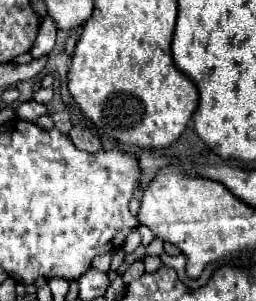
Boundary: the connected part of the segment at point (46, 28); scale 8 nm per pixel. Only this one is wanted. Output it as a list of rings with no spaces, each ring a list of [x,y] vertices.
[[[46,16],[42,20],[42,24],[40,24],[38,38],[36,38],[36,42],[34,42],[32,50],[30,50],[32,58],[40,58],[40,56],[46,56],[46,54],[52,52],[54,42],[56,42],[56,32],[58,32],[58,28],[56,28],[54,20],[50,16]]]

